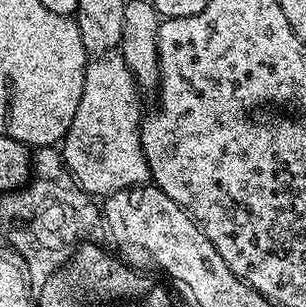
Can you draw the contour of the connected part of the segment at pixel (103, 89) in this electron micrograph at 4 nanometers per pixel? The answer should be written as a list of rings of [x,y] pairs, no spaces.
[[[122,55],[95,56],[87,63],[84,74],[84,94],[80,94],[80,106],[76,106],[72,126],[68,126],[68,134],[65,140],[61,141],[60,149],[62,148],[62,160],[70,171],[67,172],[69,179],[76,181],[95,198],[105,198],[120,190],[140,188],[150,180],[150,167],[144,158],[138,134],[140,127],[138,95],[140,95],[140,89]]]

